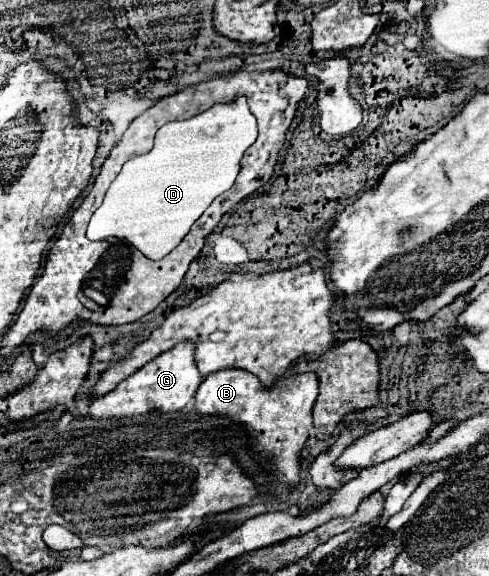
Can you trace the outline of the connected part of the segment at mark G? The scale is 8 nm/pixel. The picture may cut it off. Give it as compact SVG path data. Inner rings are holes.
M189 342L175 344L175 348L159 354L155 360L147 362L141 370L137 370L133 376L125 378L115 390L107 392L105 396L93 398L89 406L89 414L93 418L123 418L123 416L135 416L145 414L149 410L163 410L163 412L175 412L185 408L185 404L195 396L197 388L201 384L199 370L195 368L195 346Z

